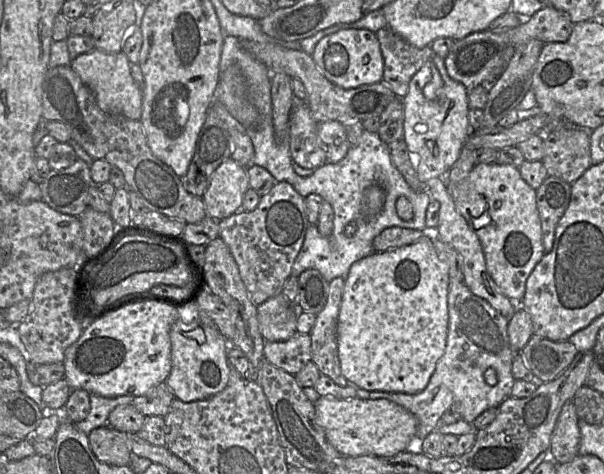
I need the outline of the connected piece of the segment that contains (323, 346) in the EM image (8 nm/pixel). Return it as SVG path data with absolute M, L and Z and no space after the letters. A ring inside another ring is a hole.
M341 277L334 278L329 283L327 303L317 314L316 323L310 333L311 361L321 374L328 376L341 387L349 383L340 369L337 345L337 322L344 286L345 279Z

